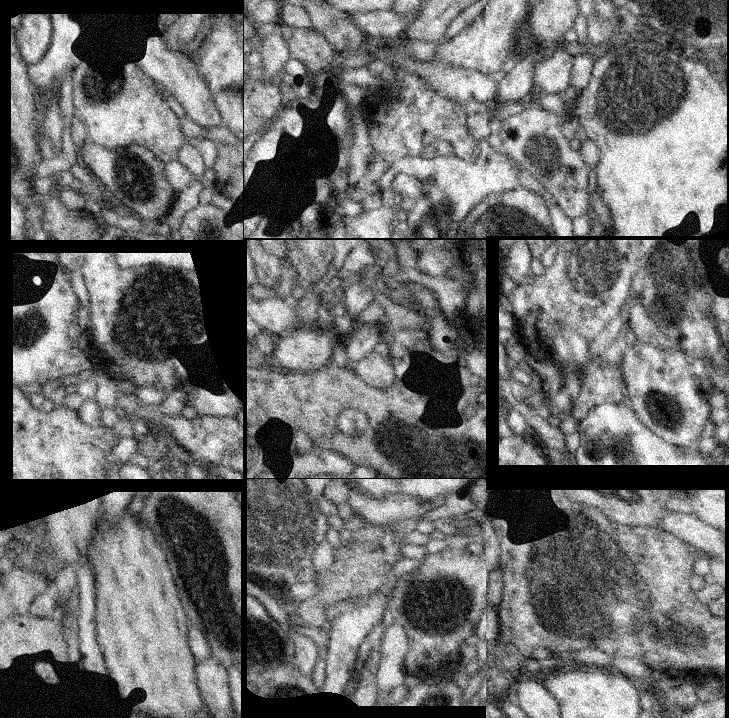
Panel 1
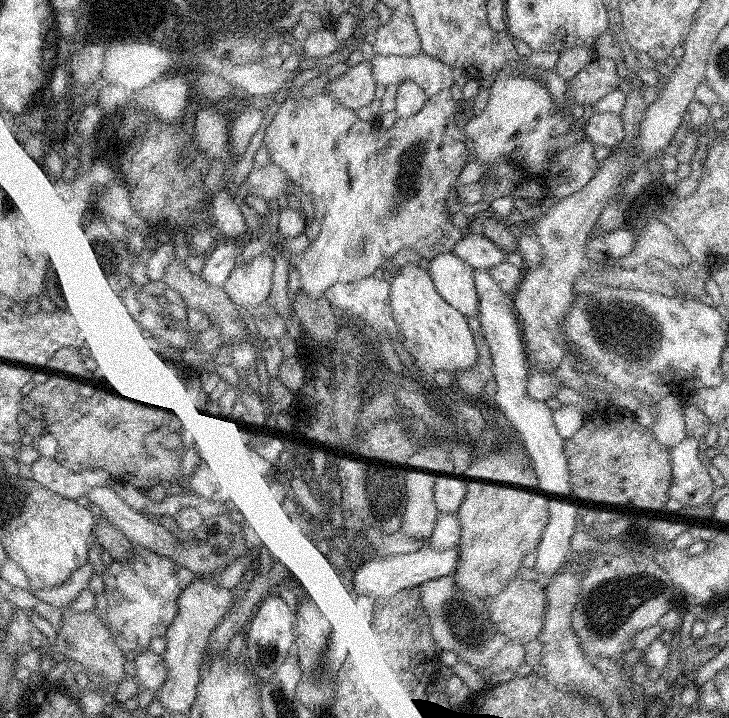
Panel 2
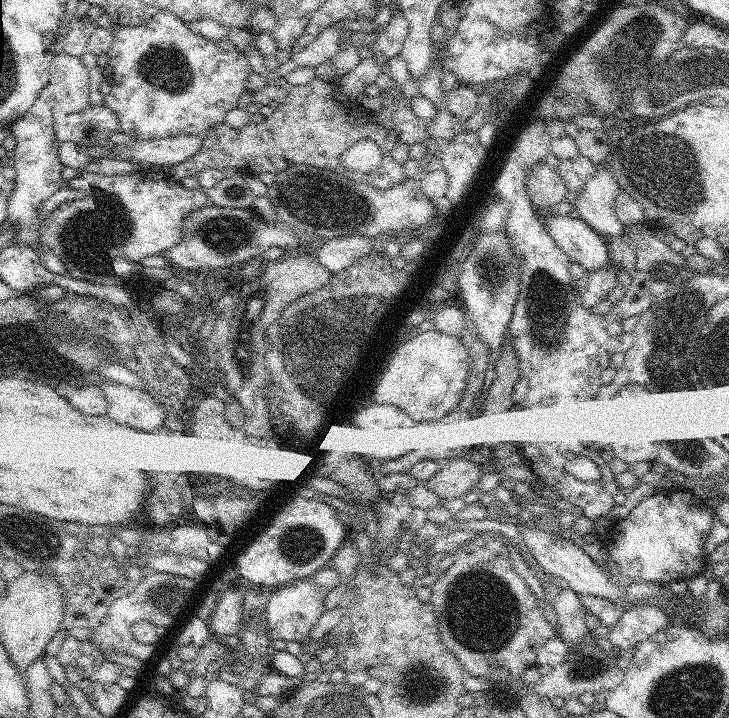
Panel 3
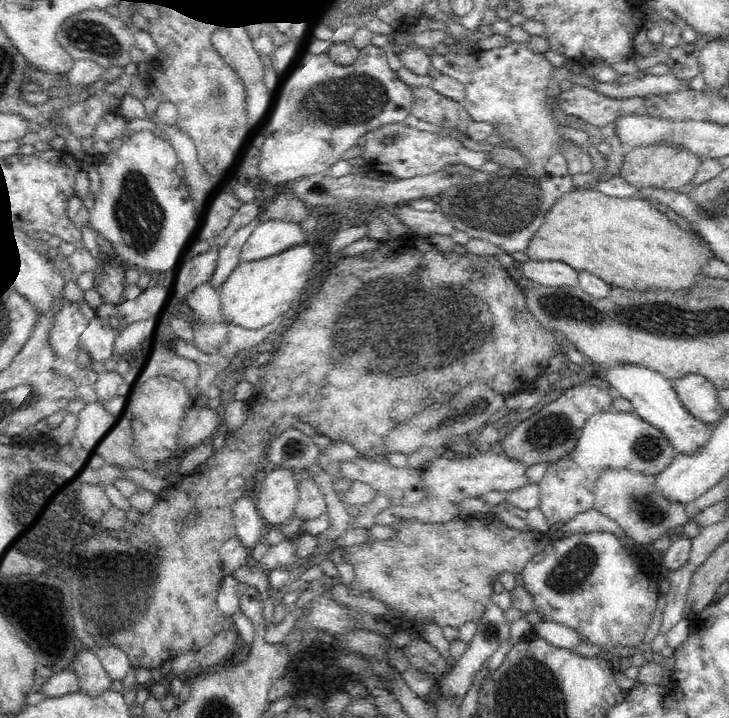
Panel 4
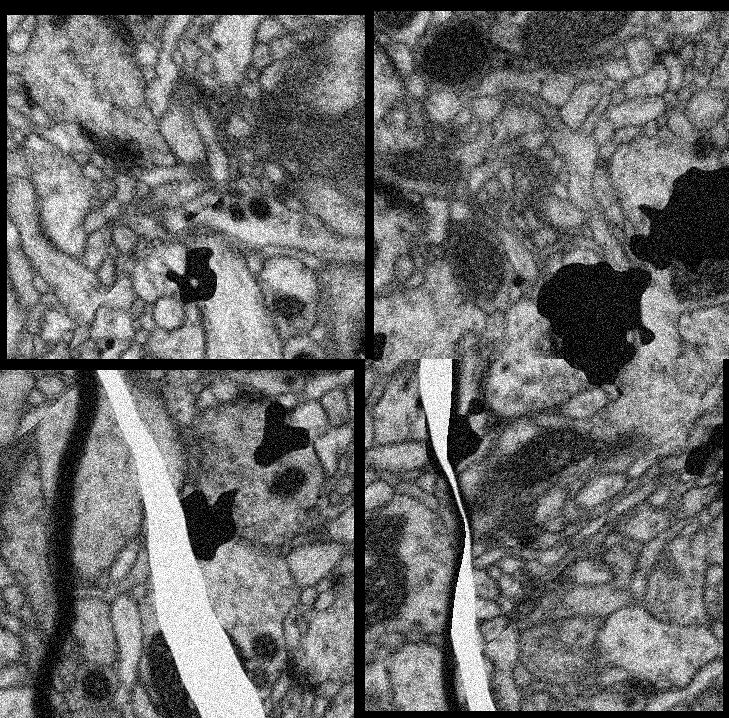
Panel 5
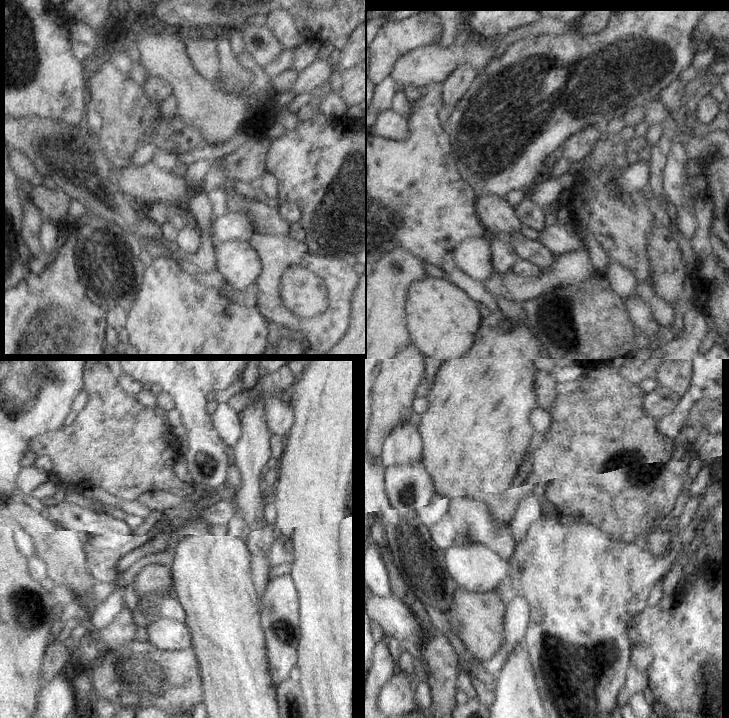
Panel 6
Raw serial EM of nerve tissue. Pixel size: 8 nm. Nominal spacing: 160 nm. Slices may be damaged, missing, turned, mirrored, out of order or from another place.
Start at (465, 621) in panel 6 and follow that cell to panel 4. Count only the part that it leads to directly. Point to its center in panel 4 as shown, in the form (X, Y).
(660, 165)

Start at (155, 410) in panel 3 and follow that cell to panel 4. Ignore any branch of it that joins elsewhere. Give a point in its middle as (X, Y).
(549, 273)

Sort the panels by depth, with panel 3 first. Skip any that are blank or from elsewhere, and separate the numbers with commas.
3, 1, 4, 2, 5, 6

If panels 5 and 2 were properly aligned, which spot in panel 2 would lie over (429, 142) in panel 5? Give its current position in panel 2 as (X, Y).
(84, 115)

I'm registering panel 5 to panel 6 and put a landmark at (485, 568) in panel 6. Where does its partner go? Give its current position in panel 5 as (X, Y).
(85, 569)

